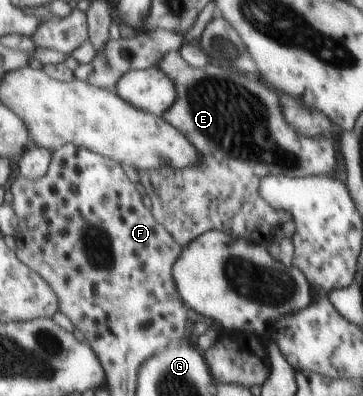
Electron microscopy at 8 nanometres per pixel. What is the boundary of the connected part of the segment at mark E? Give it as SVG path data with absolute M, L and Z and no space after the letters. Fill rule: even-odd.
M172 51L161 58L157 66L164 71L176 84L178 98L174 104L164 113L165 121L173 124L180 131L185 132L205 157L201 158L200 165L192 165L186 169L175 169L166 165L154 168L150 171L137 170L140 184L148 188L150 197L152 190L156 188L158 194L178 194L180 202L176 204L176 210L152 209L154 216L162 223L170 234L181 243L185 249L192 241L196 241L205 232L212 229L220 229L238 238L250 238L260 245L270 246L273 242L273 224L284 224L286 218L292 216L284 210L273 209L264 196L261 194L261 182L270 175L288 175L289 177L307 177L316 175L332 175L332 170L338 162L336 156L335 142L330 136L324 139L316 137L305 137L298 134L285 120L280 108L280 93L276 94L274 88L264 82L258 74L242 72L238 68L224 66L224 64L210 61L204 68L193 67L181 55L181 51ZM166 169L168 169L168 180L172 188L166 192ZM188 200L196 200L194 208L204 208L204 210L192 210L188 208Z

